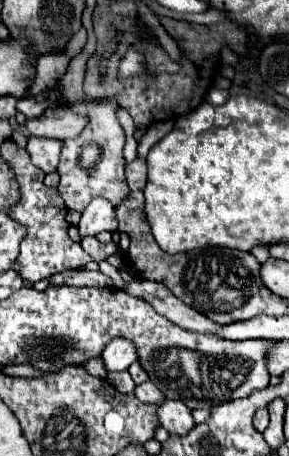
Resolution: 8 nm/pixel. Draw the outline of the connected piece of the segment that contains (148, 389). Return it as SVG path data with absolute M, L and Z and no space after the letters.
M150 380L144 382L144 384L138 384L138 386L134 388L134 394L136 394L138 400L150 402L150 404L160 404L160 400L162 400L162 392L160 392Z

